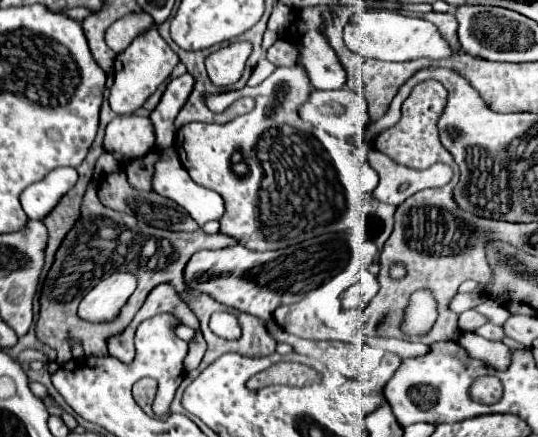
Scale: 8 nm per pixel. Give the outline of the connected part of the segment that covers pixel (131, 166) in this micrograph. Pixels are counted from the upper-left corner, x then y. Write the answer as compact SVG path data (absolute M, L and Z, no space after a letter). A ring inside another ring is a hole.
M153 150L143 158L135 158L129 160L125 166L125 174L127 174L127 182L135 188L135 190L143 190L143 192L153 192L153 166L161 160L161 152Z

